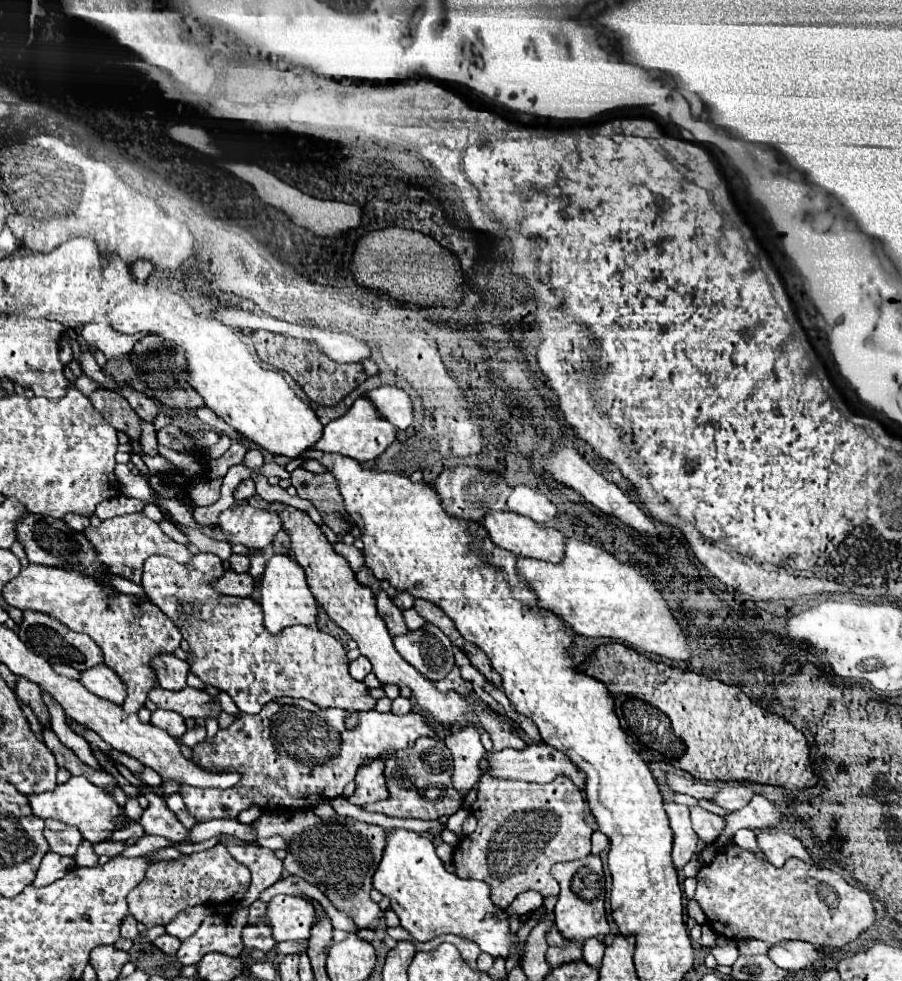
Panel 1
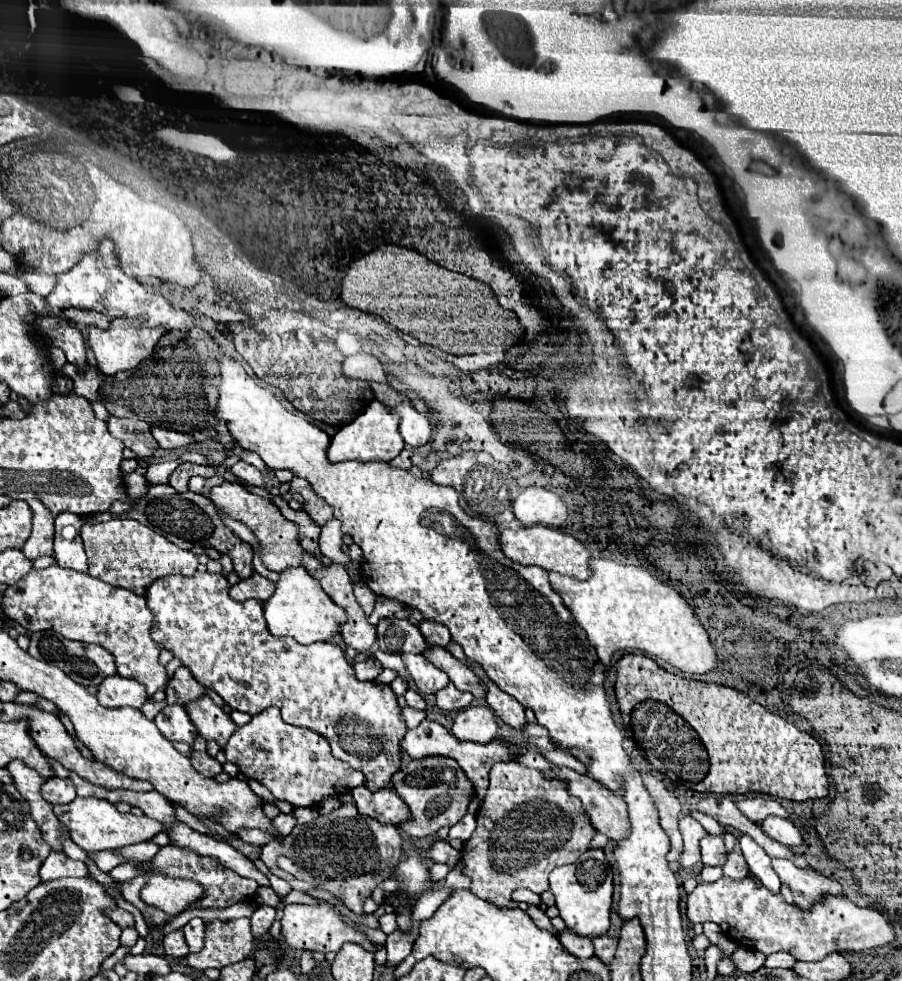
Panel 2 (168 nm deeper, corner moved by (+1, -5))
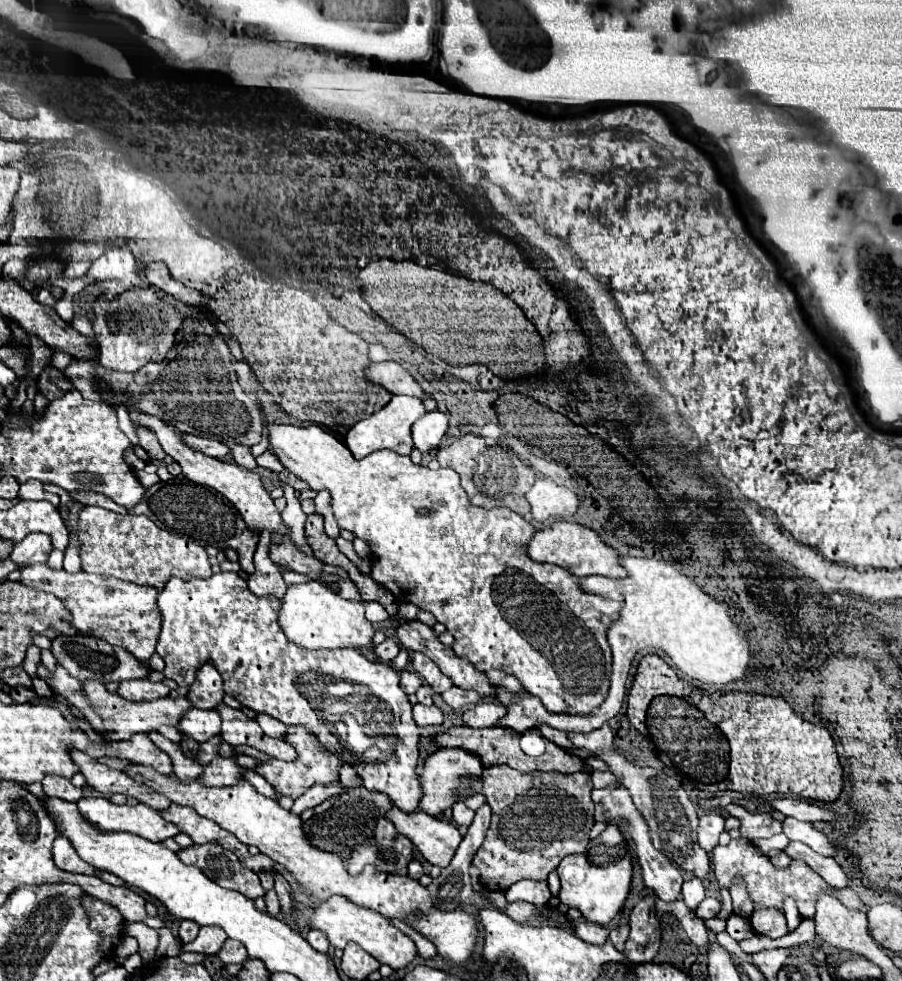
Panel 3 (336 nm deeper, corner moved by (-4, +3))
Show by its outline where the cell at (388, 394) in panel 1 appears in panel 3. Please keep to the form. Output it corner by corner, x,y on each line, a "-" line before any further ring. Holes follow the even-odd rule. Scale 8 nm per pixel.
438,410
426,412
412,426
414,446
420,452
430,452
430,450
434,450
440,444
440,440
444,438
446,430
448,430
448,418
446,418
446,414
438,412

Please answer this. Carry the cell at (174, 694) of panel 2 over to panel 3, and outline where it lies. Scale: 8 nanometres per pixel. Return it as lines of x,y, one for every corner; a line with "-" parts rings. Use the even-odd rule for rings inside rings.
204,664
202,668
198,668
196,680
190,684
188,694
186,694
190,704
194,708
212,710
222,702
222,696
224,696
222,678
216,672
216,668
210,664

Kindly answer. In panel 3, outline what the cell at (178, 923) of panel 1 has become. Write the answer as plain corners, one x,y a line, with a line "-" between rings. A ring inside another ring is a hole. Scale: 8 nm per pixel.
202,926
196,940
190,942
190,944
184,944
184,950
190,950
190,952
202,952
202,954
216,954
224,940
226,940
226,932
218,926

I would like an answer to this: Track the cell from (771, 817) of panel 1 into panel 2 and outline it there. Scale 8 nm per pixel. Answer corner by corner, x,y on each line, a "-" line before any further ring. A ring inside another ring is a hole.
765,818
761,822
761,828
773,836
773,840
785,844
785,846
801,846
803,844
803,838
799,834
799,830
789,822
789,820
783,820
783,818

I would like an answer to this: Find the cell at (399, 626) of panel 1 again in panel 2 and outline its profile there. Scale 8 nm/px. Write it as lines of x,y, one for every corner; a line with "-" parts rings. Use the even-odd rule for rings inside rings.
383,620
379,626
379,646
383,652
391,654
423,654
427,650
427,642
417,626
413,626
409,620

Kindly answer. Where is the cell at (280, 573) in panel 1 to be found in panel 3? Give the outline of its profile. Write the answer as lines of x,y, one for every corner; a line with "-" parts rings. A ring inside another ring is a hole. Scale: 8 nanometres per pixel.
312,580
288,586
282,598
278,624
286,638
302,648
362,648
372,646
374,636
372,624
364,618
362,602
344,600
320,582

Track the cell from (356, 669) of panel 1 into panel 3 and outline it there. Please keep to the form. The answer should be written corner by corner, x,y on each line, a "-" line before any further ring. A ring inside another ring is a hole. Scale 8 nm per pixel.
386,638
380,646
374,648
374,654
380,658
380,662
390,662
398,652
400,652
400,646
392,638

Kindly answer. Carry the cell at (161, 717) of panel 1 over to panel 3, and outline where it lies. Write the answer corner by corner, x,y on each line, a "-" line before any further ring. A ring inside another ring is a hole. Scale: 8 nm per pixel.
190,708
186,714
180,718
178,728
188,736
194,738
196,742
206,742
214,734
220,732
220,716
216,710
198,710

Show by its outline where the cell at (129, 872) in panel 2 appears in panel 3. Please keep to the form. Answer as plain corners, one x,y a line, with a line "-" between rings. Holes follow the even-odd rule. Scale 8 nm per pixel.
58,836
54,840
52,856
54,856
54,864
66,872
78,872
78,874
90,874
90,876
98,876
102,872
96,866
90,866
88,862
84,862
74,850
72,842
64,836

